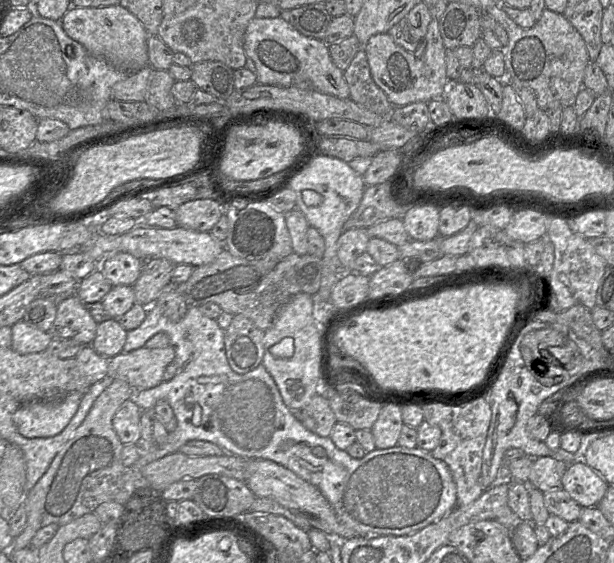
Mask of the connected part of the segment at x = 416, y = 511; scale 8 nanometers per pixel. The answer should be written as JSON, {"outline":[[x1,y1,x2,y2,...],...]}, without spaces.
{"outline":[[153,303,153,304,152,304,152,305,150,305,150,306,149,306,149,307,148,307,148,312,147,312,147,315,146,315,146,318,145,318,145,319,144,319,144,321,143,321,143,322,142,322,142,323,141,323,141,325,140,325,140,326,139,326,139,327,137,327,137,328,136,328,136,329,133,329,133,330,130,330,130,331,127,331,127,337,126,337,126,342,125,342,125,344,124,344,124,347,123,347,123,350,122,350,122,353,128,353,128,352,131,352,131,351,133,351,133,350,136,350,136,349,139,349,139,348,142,348,142,347,145,347,145,344,146,344,146,342,147,342,147,341,148,341,148,340,149,340,149,339,150,339,150,338,151,338,151,337,153,337,153,336,154,336,154,335,155,335,155,334,157,334,157,333,160,333,160,332,163,332,163,333,166,333,166,334,167,334,167,335,168,335,168,336,169,336,169,338,170,338,170,345,171,345,171,346,172,346,172,347,173,347,173,348,174,348,174,350,175,350,175,359,174,359,174,362,175,362,175,364,176,364,176,370,177,370,177,371,176,371,176,375,175,375,175,376,174,376,174,377,173,377,173,378,172,378,172,379,171,379,171,380,170,380,170,381,162,381,162,382,161,382,161,383,160,383,160,384,159,384,159,385,157,385,157,386,155,386,155,387,153,387,153,388,151,388,151,389,146,389,146,390,140,390,140,391,135,391,135,393,134,393,134,395,133,395,133,398,131,398,131,399,132,399,132,400,134,400,134,402,135,402,135,403,136,403,136,404,137,404,137,406,138,406,138,407,139,407,139,408,140,408,140,409,141,409,141,410,142,410,142,411,144,411,144,410,146,410,146,411,152,411,152,410,153,410,153,408,154,408,154,406,155,406,155,404,156,404,156,403,157,403,157,402,158,402,158,401,159,401,159,400,165,400,165,401,167,401,167,402,168,402,168,404,169,404,169,405,170,405,170,407,171,407,171,408,172,408,172,410,173,410,173,412,174,412,174,415,175,415,175,417,176,417,176,419,177,419,177,426,176,426,176,428,175,428,175,430,174,430,174,431,172,431,172,432,169,432,169,435,168,435,168,439,167,439,167,441,166,441,166,443,164,443,164,444,163,444,163,445,156,445,156,444,154,444,154,445,153,445,153,446,151,446,151,447,140,447,140,456,139,456,139,458,138,458,138,460,137,460,137,461,136,461,136,462,135,462,135,463,134,463,134,464,133,464,133,465,132,465,132,466,130,466,130,468,131,468,131,469,137,469,137,470,138,470,138,471,139,471,139,473,140,473,140,475,141,475,141,476,142,476,142,478,143,478,143,479,144,479,144,483,145,483,145,486,149,486,149,485,148,485,148,482,147,482,147,481,146,481,146,479,145,479,145,478,144,478,144,477,143,477,143,475,142,475,142,468,143,468,143,467,144,467,144,466,146,466,146,465,147,465,147,464,149,464,149,463,151,463,151,462,153,462,153,461,155,461,155,460,158,460,158,459,160,459,160,458,162,458,162,457,164,457,164,456,166,456,166,455,169,455,169,454,172,454,172,453,175,453,175,452,177,452,177,451,178,451,178,450,179,450,179,448,180,448,180,447,181,447,181,446,182,446,182,445,184,445,184,444,185,444,185,443,187,443,187,442,189,442,189,441,192,441,192,440,201,440,201,441,208,441,208,442,211,442,211,443,214,443,214,444,216,444,216,445,217,445,217,446,219,446,219,447,220,447,220,448,221,448,221,449,222,449,222,450,223,450,223,451,225,451,225,452,227,452,227,453,229,453,229,454,232,454,232,455,236,455,236,456,240,456,240,457,243,457,243,458,246,458,246,459,266,459,266,460,271,460,271,461,274,461,274,462,276,462,276,463,278,463,278,464,280,464,280,465,282,465,282,466,284,466,284,467,286,467,286,468,288,468,288,469,289,469,289,470,291,470,291,471,293,471,293,472,294,472,294,473,295,473,295,474,297,474,297,475,298,475,298,476,300,476,300,477,301,477,301,478,303,478,303,479,304,479,304,480,306,480,306,481,307,481,307,482,309,482,309,483,311,483,311,484,313,484,313,485,314,485,314,486,316,486,316,487,317,487,317,488,318,488,318,489,319,489,319,490,320,490,320,491,321,491,321,493,322,493,322,494,323,494,323,495,324,495,324,497,325,497,325,498,326,498,326,499,327,499,327,500,328,500,328,502,329,502,329,503,330,503,330,505,331,505,331,506,332,506,332,508,333,508,333,510,334,510,334,512,335,512,335,514,336,514,336,516,337,516,337,518,338,518,338,520,339,520,339,521,340,521,340,522,341,522,341,523,342,523,342,524,343,524,343,525,345,525,345,526,347,526,347,527,349,527,349,528,351,528,351,529,353,529,353,530,354,530,354,531,355,531,355,532,357,532,357,536,387,536,387,535,388,535,388,536,406,536,406,535,410,535,410,534,413,534,413,533,416,533,416,532,418,532,418,531,420,531,420,530,422,530,422,529,423,529,423,528,425,528,425,527,427,527,427,526,428,526,428,525,430,525,430,524,431,524,431,523,434,523,434,522,438,522,438,521,439,521,439,520,440,520,440,519,442,519,442,518,443,518,443,517,445,517,445,516,446,516,446,515,448,515,448,514,449,514,449,513,450,513,450,512,451,512,451,511,453,511,453,510,454,510,454,509,455,509,455,507,456,507,456,503,457,503,457,490,456,490,456,484,455,484,455,482,454,482,454,481,453,481,453,478,452,478,452,474,451,474,451,471,450,471,450,469,449,469,449,467,448,467,448,465,447,465,447,464,446,464,446,463,445,463,445,462,443,462,443,461,442,461,442,460,439,460,439,459,436,459,436,458,434,458,434,457,433,457,433,456,432,456,432,454,431,454,431,452,428,452,428,451,425,451,425,450,423,450,423,449,420,449,420,448,412,448,412,449,409,449,409,448,406,448,406,447,402,447,402,446,399,446,399,445,397,445,397,446,395,446,395,447,392,447,392,448,387,448,387,449,378,449,378,448,376,448,376,449,375,449,375,450,374,450,374,451,372,451,372,452,369,452,369,453,367,453,367,454,366,454,366,455,365,455,365,456,364,456,364,457,363,457,363,458,361,458,361,459,356,459,356,458,353,458,353,457,352,457,352,456,350,456,350,454,349,454,349,453,348,453,348,452,347,452,347,451,346,451,346,450,341,450,341,449,339,449,339,448,338,448,338,447,337,447,337,446,336,446,336,445,335,445,335,444,334,444,334,442,333,442,333,441,332,441,332,439,331,439,331,438,330,438,330,437,321,437,321,436,319,436,319,435,317,435,317,434,315,434,315,433,313,433,313,432,312,432,312,431,310,431,310,430,309,430,309,429,307,429,307,428,306,428,306,427,305,427,305,426,304,426,304,425,303,425,303,423,302,423,302,422,301,422,301,421,299,421,299,420,298,420,298,419,297,419,297,418,296,418,296,417,295,417,295,415,294,415,294,413,293,413,293,411,292,411,292,410,291,410,291,409,290,409,290,408,289,408,289,407,288,407,288,406,287,406,287,405,286,405,286,404,285,404,285,402,284,402,284,400,283,400,283,398,282,398,282,396,281,396,281,393,280,393,280,391,279,391,279,389,278,389,278,387,277,387,277,385,276,385,276,383,275,383,275,381,274,381,274,379,273,379,273,377,272,377,272,376,271,376,271,375,270,375,270,373,269,373,269,372,268,372,268,371,267,371,267,369,266,369,266,368,265,368,265,366,264,366,264,365,263,365,263,363,261,363,261,364,260,364,260,365,259,365,259,366,258,366,258,367,257,367,257,368,255,368,255,369,254,369,254,370,252,370,252,371,250,371,250,372,247,372,247,373,244,373,244,374,239,374,239,373,237,373,237,372,235,372,235,371,234,371,234,370,233,370,233,369,232,369,232,368,231,368,231,367,230,367,230,365,229,365,229,362,228,362,228,360,227,360,227,356,226,356,226,352,225,352,225,343,224,343,224,331,225,331,225,330,223,330,223,329,222,329,222,328,221,328,221,327,220,327,220,326,219,326,219,325,218,325,218,323,217,323,217,321,216,321,216,319,213,319,213,318,209,318,209,317,207,317,207,316,205,316,205,315,204,315,204,314,203,314,203,313,202,313,202,312,201,312,201,311,200,311,200,309,199,309,199,307,197,307,197,306,189,306,189,307,188,307,188,310,187,310,187,313,186,313,186,315,185,315,185,316,184,316,184,317,183,317,183,318,182,318,182,319,181,319,181,320,179,320,179,321,172,321,172,320,171,320,171,319,169,319,169,318,168,318,168,317,166,317,166,316,165,316,165,315,164,315,164,314,163,314,163,313,162,313,162,312,161,312,161,310,160,310,160,308,159,308,159,307,158,307,158,306,157,306,157,304,155,304,155,303]]}

